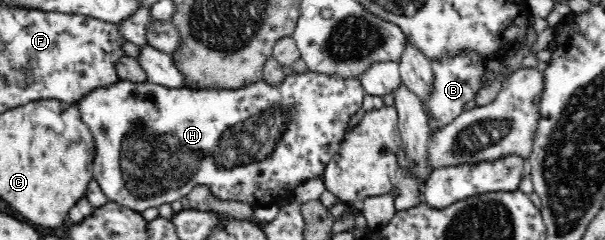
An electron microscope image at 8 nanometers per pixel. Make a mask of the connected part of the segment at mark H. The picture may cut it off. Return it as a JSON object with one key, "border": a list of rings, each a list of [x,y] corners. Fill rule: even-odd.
{"border":[[[310,69],[304,72],[283,75],[279,83],[267,83],[264,79],[252,84],[245,84],[237,89],[201,88],[187,89],[186,87],[168,88],[159,84],[148,82],[134,82],[118,79],[109,85],[90,89],[75,100],[82,122],[91,130],[95,142],[95,155],[93,161],[93,177],[98,181],[100,188],[106,193],[106,198],[120,206],[129,208],[134,212],[142,212],[146,208],[158,207],[164,202],[170,204],[180,200],[188,194],[196,183],[210,187],[210,191],[219,199],[240,200],[258,206],[280,205],[283,201],[292,199],[294,190],[307,180],[321,177],[326,166],[334,159],[334,154],[340,146],[352,116],[362,108],[365,95],[360,77],[342,77],[328,75],[323,72],[314,72]]]}

